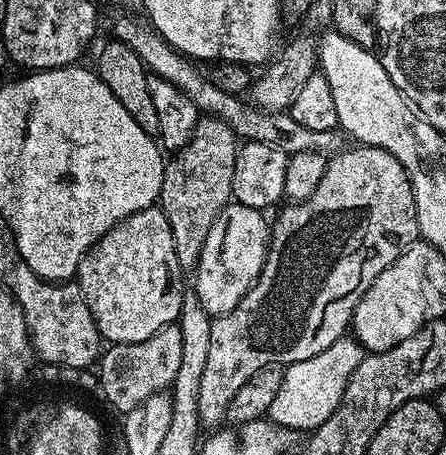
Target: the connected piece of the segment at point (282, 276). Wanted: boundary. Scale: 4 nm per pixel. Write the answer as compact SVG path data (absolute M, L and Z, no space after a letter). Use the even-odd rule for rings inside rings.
M371 146L355 147L345 147L343 150L337 151L329 159L328 165L326 166L326 174L322 174L322 182L318 182L314 194L310 194L308 200L292 202L287 205L289 208L281 207L279 209L279 211L281 210L280 217L277 218L276 224L274 220L270 228L268 257L264 259L260 277L250 285L248 293L225 316L217 316L212 320L212 325L210 326L209 356L206 358L205 369L202 370L201 385L199 386L198 394L199 418L205 427L217 427L220 424L218 422L220 420L223 421L227 417L228 404L233 400L234 394L258 370L269 366L287 366L294 362L306 361L307 358L312 358L316 354L320 354L322 350L326 350L326 347L336 342L337 338L347 333L351 325L353 310L356 308L357 302L360 300L362 294L369 287L367 284L340 284L340 280L332 280L332 276L340 276L340 272L328 272L328 268L356 268L356 264L360 264L360 268L372 268L372 264L376 264L376 268L380 268L380 264L384 264L384 260L390 260L393 263L405 250L417 243L418 237L420 236L420 227L416 224L414 190L412 189L412 179L408 177L407 167L401 164L399 156L390 154L385 148L373 148ZM336 284L340 284L340 292L328 292L328 288L336 288Z

